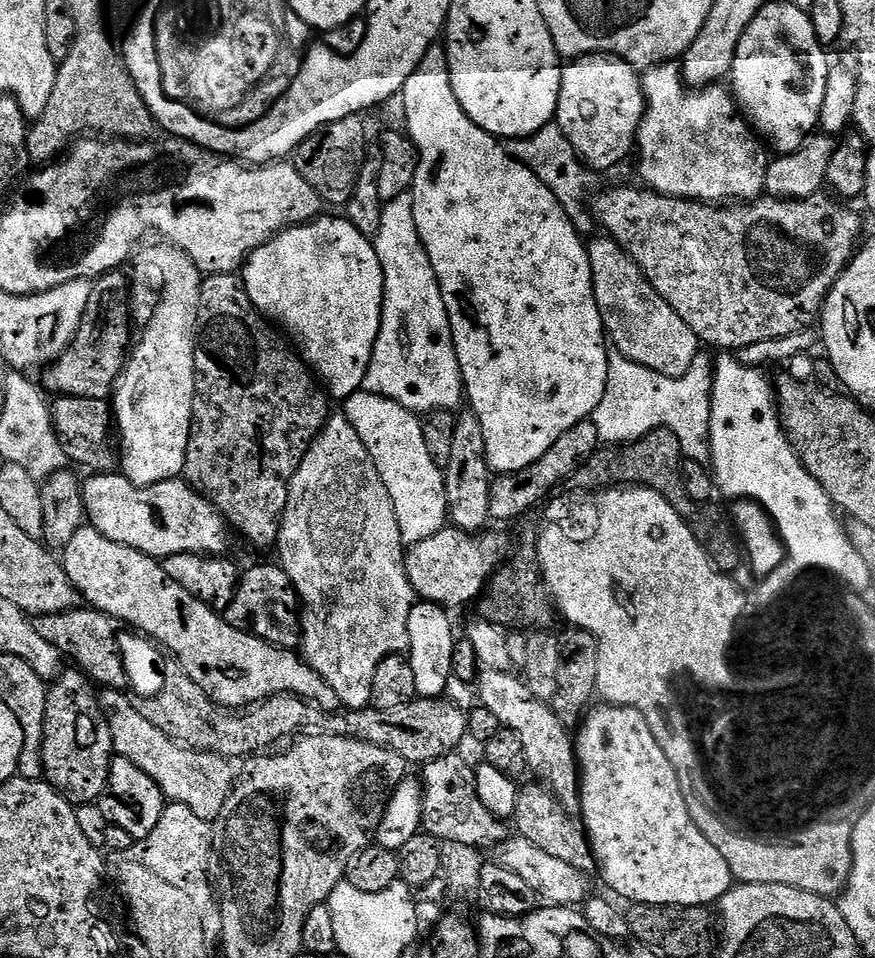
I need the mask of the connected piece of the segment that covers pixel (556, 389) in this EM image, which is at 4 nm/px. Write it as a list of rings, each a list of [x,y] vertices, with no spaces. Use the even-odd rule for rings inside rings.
[[[443,43],[433,44],[422,58],[410,78],[406,78],[402,101],[404,100],[404,120],[408,123],[406,135],[416,148],[416,173],[410,189],[412,197],[412,213],[414,226],[418,226],[420,240],[424,243],[426,254],[432,263],[434,274],[438,278],[438,286],[442,290],[442,298],[446,302],[446,310],[452,327],[452,345],[458,354],[458,366],[464,379],[464,390],[470,410],[482,422],[482,434],[486,438],[486,458],[493,473],[511,474],[530,467],[566,430],[575,424],[589,419],[592,411],[602,402],[602,394],[608,381],[609,345],[606,343],[604,323],[594,298],[592,289],[592,271],[588,249],[582,236],[572,224],[572,218],[564,211],[558,198],[539,180],[522,161],[516,160],[507,152],[505,145],[497,137],[492,136],[484,128],[479,128],[464,113],[458,98],[452,89],[448,73],[448,53]]]

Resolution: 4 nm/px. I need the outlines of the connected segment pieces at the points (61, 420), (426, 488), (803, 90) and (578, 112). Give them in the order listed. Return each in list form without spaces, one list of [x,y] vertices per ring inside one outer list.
[[[60,396],[50,404],[52,426],[62,450],[73,465],[81,464],[92,474],[116,472],[118,468],[118,436],[114,431],[114,413],[108,400],[85,396]]]
[[[363,390],[343,401],[342,412],[358,430],[374,466],[378,466],[378,474],[394,502],[398,530],[405,545],[426,542],[426,538],[443,530],[450,520],[444,473],[426,446],[421,417],[390,398]]]
[[[769,2],[761,12],[756,13],[754,22],[750,22],[742,34],[732,63],[730,92],[744,119],[769,145],[772,143],[777,148],[777,153],[796,152],[817,131],[822,114],[822,98],[826,98],[830,67],[827,54],[825,46],[815,36],[809,13],[787,2]]]
[[[607,54],[592,56],[582,56],[573,59],[571,62],[563,65],[560,74],[560,93],[558,94],[558,106],[556,107],[555,123],[558,124],[561,130],[564,131],[566,138],[572,143],[576,149],[576,153],[582,158],[583,162],[589,169],[596,170],[596,168],[612,168],[615,164],[620,164],[628,156],[628,151],[633,151],[634,141],[637,139],[640,131],[640,123],[644,117],[644,86],[642,83],[642,76],[637,69],[633,68],[631,64],[624,60],[617,60]]]

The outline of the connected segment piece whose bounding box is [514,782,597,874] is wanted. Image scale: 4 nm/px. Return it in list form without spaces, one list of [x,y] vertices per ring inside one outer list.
[[[540,782],[524,784],[520,790],[520,806],[514,817],[515,831],[525,836],[534,846],[538,846],[546,854],[558,858],[562,862],[574,866],[574,870],[582,870],[589,874],[597,871],[596,856],[587,835],[578,823],[577,817],[560,804],[560,800],[551,789]]]

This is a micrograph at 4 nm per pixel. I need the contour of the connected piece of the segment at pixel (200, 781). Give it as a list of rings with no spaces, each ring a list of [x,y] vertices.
[[[104,690],[99,693],[100,707],[108,717],[112,747],[115,755],[130,758],[138,770],[146,770],[162,790],[162,794],[173,804],[185,804],[198,814],[198,818],[212,822],[223,813],[234,783],[234,768],[223,756],[212,752],[200,752],[196,748],[186,748],[177,740],[172,740],[154,722],[146,722],[138,714],[135,703],[124,697],[120,690]]]

